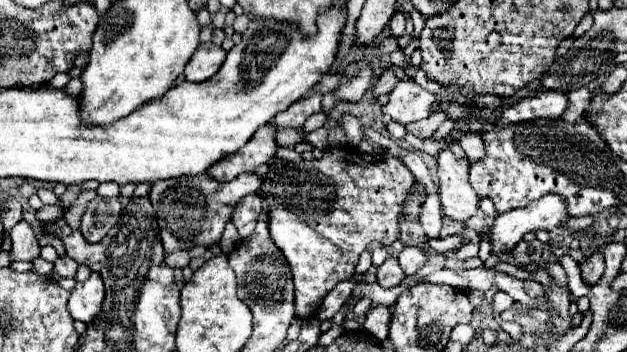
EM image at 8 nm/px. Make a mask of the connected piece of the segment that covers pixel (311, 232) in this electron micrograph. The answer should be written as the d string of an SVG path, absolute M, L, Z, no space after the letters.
M350 146L330 148L320 160L302 160L298 164L276 162L264 172L264 184L260 190L270 210L270 234L292 268L296 292L294 306L298 318L310 318L320 306L322 298L338 282L354 274L354 266L370 242L378 240L392 244L400 238L400 202L408 198L408 186L412 186L412 178L412 172L406 170L398 158L366 162L362 160L360 152Z

